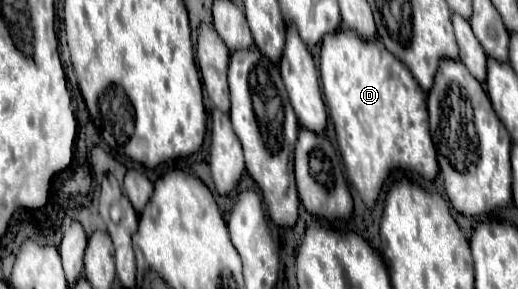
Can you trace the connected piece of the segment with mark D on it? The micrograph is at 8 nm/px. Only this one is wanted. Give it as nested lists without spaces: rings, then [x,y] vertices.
[[[347,29],[329,33],[327,37],[323,37],[323,43],[321,43],[319,71],[321,71],[321,87],[323,87],[325,103],[335,125],[337,145],[339,145],[339,153],[341,153],[347,177],[369,209],[373,209],[377,201],[377,193],[383,187],[383,173],[389,173],[391,169],[413,171],[429,181],[435,179],[439,165],[437,165],[435,147],[429,135],[425,93],[417,85],[409,69],[397,57],[393,57],[379,39],[361,41],[353,31],[347,31]]]

